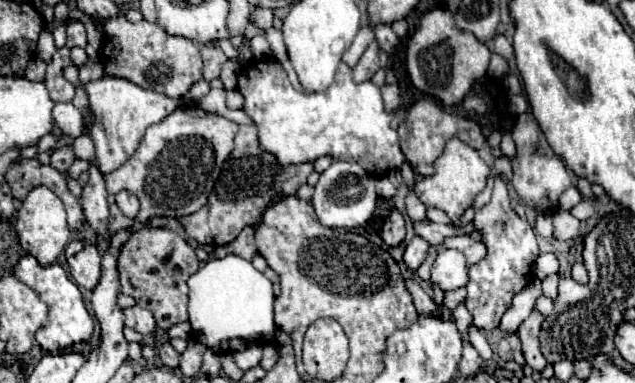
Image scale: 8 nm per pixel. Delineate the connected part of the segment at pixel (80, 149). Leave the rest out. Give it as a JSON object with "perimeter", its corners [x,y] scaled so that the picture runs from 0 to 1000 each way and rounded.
{"perimeter":[[[129,347],[126,358],[120,358],[113,379],[117,379],[117,399],[123,415],[135,415],[135,420],[148,415],[148,379],[145,379],[145,358],[139,347]]]}

